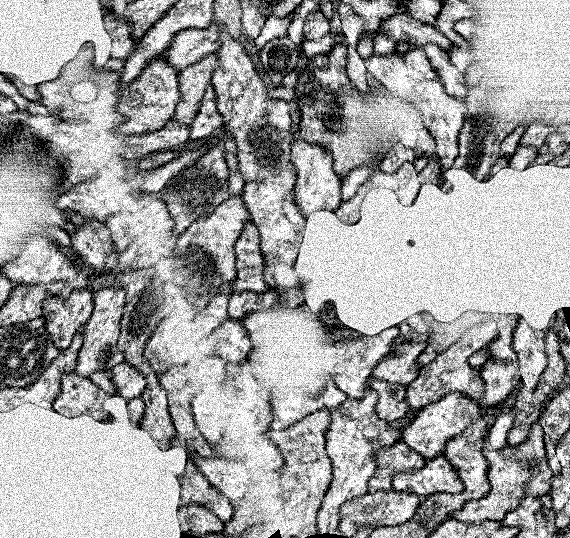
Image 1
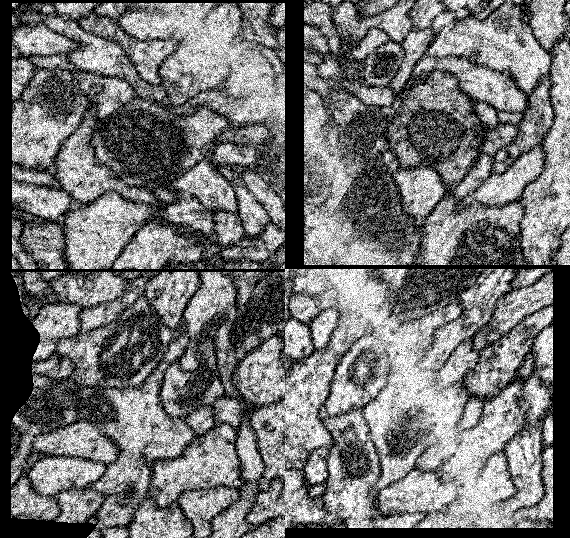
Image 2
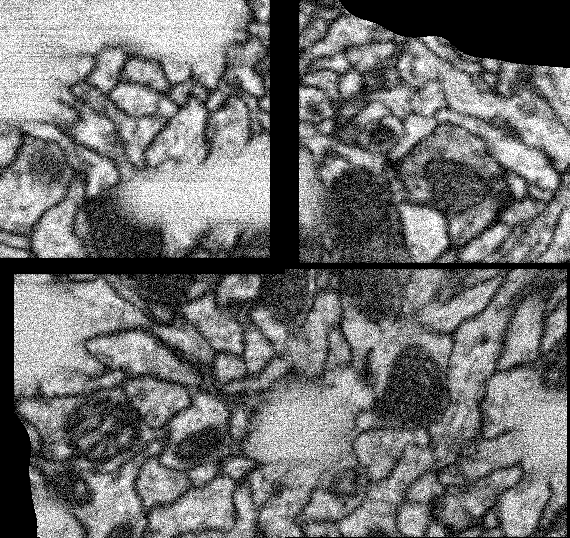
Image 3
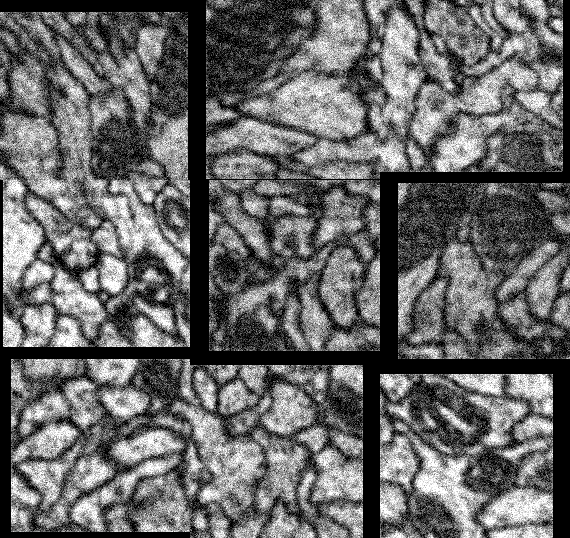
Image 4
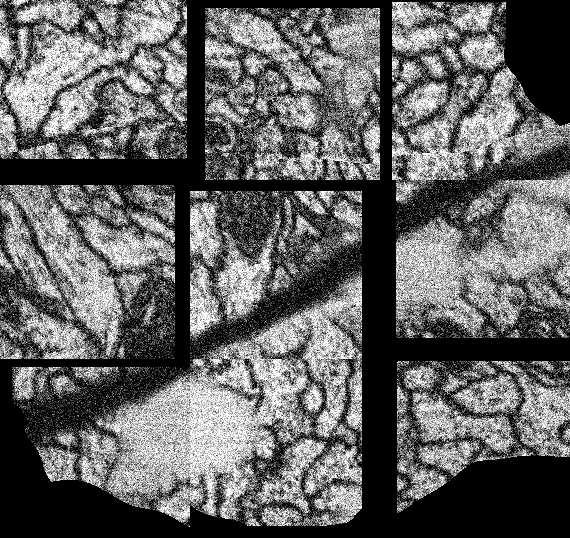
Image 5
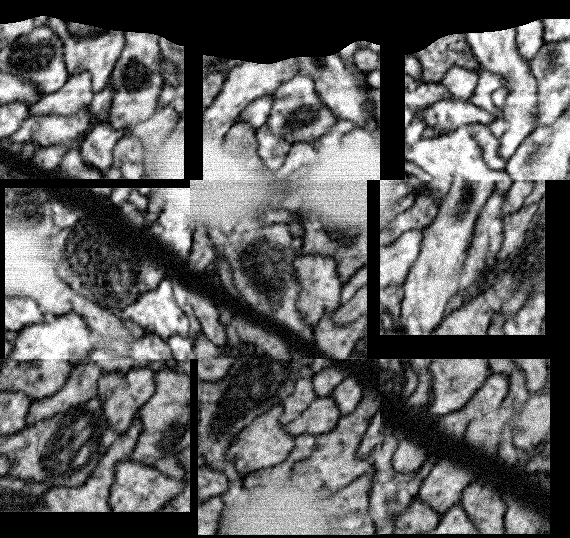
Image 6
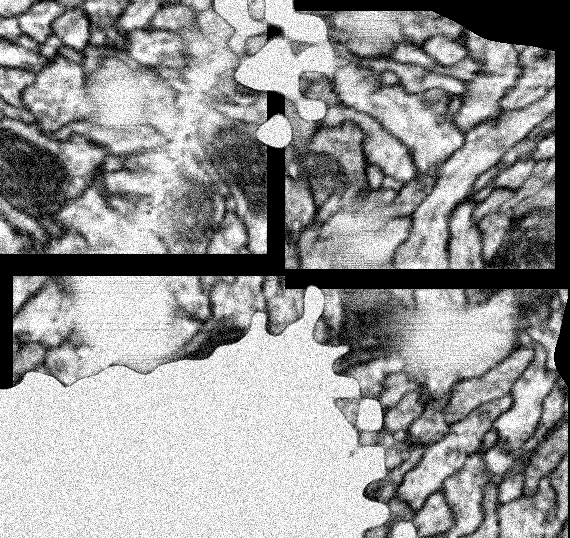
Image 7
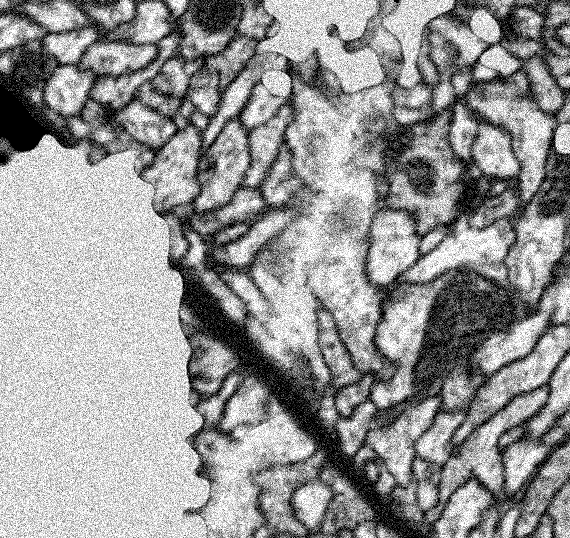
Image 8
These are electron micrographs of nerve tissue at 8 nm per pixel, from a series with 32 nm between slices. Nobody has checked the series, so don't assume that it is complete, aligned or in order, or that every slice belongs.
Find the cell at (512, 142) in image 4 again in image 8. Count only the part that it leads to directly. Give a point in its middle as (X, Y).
(426, 179)

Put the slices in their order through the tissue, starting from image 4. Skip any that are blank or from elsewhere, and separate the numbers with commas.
4, 3, 2, 7, 5, 6, 1, 8

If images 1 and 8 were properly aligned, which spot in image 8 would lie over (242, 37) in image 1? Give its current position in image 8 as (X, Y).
(321, 87)

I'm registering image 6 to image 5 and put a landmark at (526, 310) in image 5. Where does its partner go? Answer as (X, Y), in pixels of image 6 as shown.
(98, 404)

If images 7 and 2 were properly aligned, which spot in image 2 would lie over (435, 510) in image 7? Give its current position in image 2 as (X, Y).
(495, 477)

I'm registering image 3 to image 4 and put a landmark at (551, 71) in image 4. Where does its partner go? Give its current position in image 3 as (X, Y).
(393, 94)

